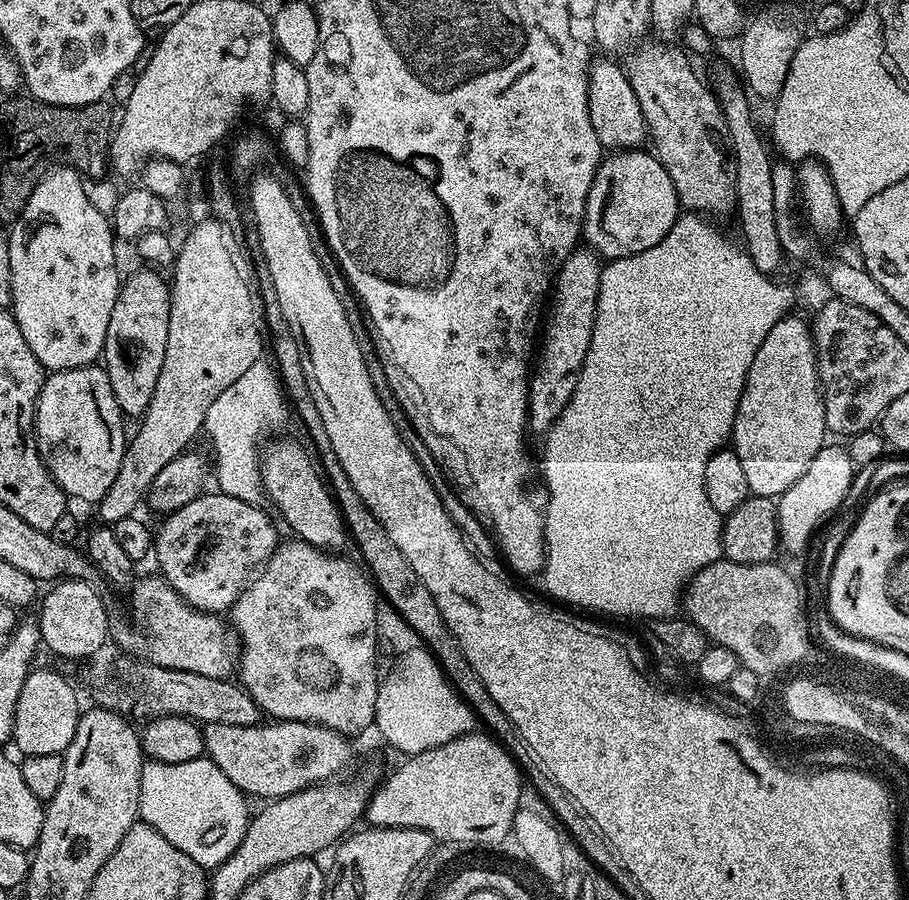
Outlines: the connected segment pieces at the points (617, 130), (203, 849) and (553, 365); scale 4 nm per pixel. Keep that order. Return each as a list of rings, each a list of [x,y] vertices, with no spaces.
[[[593,59],[588,65],[588,105],[590,106],[590,123],[594,126],[594,134],[598,134],[598,142],[604,150],[636,150],[640,144],[649,139],[648,127],[642,114],[642,106],[638,106],[638,97],[634,95],[634,86],[630,86],[627,71],[615,64],[615,59]]]
[[[207,758],[177,764],[148,760],[142,770],[139,819],[205,870],[216,869],[238,850],[250,819],[244,803],[244,793]]]
[[[580,246],[568,255],[556,275],[550,307],[546,312],[546,323],[542,328],[544,345],[541,348],[539,345],[538,359],[528,382],[529,427],[533,431],[547,431],[565,408],[566,402],[570,402],[578,386],[578,374],[590,350],[590,338],[596,321],[601,267],[601,257],[597,256],[591,247]]]

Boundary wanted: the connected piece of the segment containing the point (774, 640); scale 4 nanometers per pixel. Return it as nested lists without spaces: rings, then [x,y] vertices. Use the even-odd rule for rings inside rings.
[[[723,558],[715,560],[710,566],[698,569],[682,597],[687,619],[697,624],[713,645],[730,650],[743,667],[754,670],[761,678],[775,677],[781,665],[801,658],[805,650],[804,626],[807,618],[800,588],[795,578],[776,563],[739,564]]]

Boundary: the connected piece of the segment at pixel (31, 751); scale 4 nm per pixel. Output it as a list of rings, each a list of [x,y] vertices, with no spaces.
[[[39,668],[29,672],[26,682],[22,682],[22,692],[18,694],[18,704],[14,710],[11,743],[16,744],[21,757],[64,753],[80,721],[82,705],[76,701],[71,682],[48,668]]]

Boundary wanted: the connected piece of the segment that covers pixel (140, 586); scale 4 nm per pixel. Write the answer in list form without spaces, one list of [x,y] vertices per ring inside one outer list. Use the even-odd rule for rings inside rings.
[[[159,574],[144,576],[131,585],[132,591],[132,620],[124,616],[113,615],[108,622],[111,643],[121,648],[121,653],[135,658],[144,664],[157,664],[163,668],[172,668],[175,672],[193,672],[202,674],[206,678],[229,679],[237,671],[240,659],[240,638],[235,628],[224,624],[219,615],[214,612],[203,612],[194,606],[190,606],[165,582],[164,577]]]

